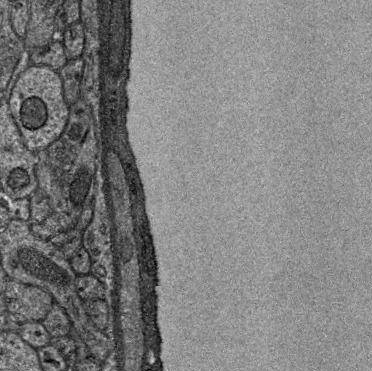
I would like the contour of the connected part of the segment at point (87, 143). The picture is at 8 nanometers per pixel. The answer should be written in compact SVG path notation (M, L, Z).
M79 98L69 106L69 117L62 135L48 147L35 154L37 157L35 175L38 181L38 190L47 196L51 211L58 217L62 225L62 231L65 232L74 227L83 210L92 205L94 196L96 139L89 105Z

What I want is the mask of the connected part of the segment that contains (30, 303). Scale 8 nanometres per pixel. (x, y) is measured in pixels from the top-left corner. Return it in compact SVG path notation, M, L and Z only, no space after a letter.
M12 279L7 280L3 296L6 311L20 324L43 321L54 305L49 292Z

